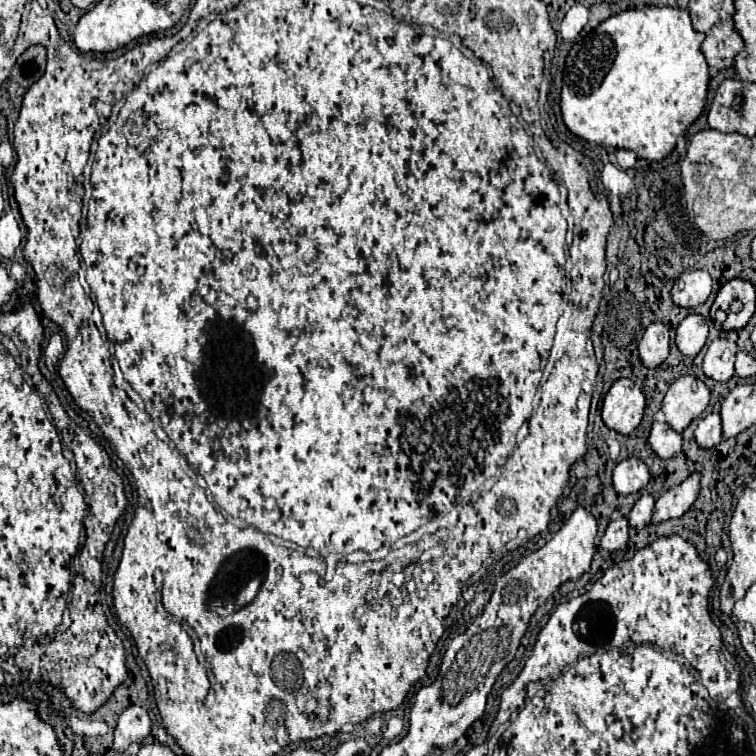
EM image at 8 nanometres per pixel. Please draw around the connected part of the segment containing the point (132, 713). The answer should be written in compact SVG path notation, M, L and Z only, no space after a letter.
M128 706L116 722L114 744L112 748L118 752L126 752L126 748L134 742L142 742L150 734L150 716L140 706Z

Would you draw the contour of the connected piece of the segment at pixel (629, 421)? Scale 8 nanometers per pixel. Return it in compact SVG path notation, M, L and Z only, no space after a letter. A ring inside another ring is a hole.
M620 378L606 392L602 402L604 424L620 434L630 434L644 414L644 392L630 378Z

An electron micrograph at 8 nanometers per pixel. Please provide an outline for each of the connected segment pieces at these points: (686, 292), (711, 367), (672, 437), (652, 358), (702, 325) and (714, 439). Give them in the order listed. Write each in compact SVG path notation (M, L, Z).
M690 270L678 276L672 288L672 300L680 308L696 308L708 300L712 278L706 270Z
M724 338L712 340L706 350L704 362L702 362L704 374L716 382L728 382L734 376L736 352L738 352L738 348L734 342L724 340Z
M652 422L648 444L656 452L658 458L674 458L682 450L682 434L674 432L666 422Z
M654 322L646 328L640 344L638 344L638 356L646 368L660 366L670 352L670 332L662 322Z
M688 314L676 328L676 346L684 356L696 356L708 338L708 324L700 314Z
M710 412L698 422L694 440L700 448L714 448L722 442L722 424L720 424L718 412Z

